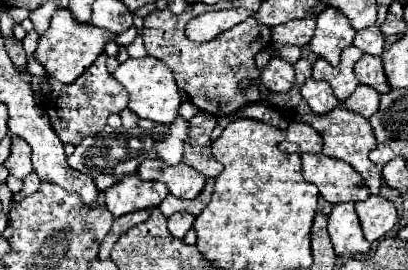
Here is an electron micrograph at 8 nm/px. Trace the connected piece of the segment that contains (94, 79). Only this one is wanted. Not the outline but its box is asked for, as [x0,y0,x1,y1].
[41,54,127,146]

